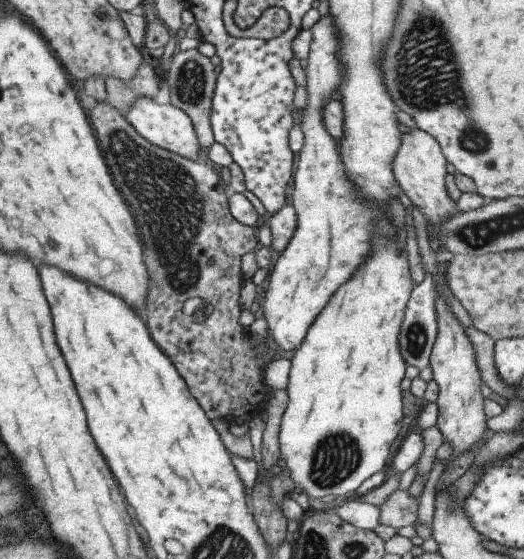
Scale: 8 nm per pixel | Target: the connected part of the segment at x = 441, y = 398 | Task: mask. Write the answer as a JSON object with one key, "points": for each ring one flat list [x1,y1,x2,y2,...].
{"points":[[443,296,434,298,436,312,436,337,428,358,432,370,432,379,438,386,435,400,438,417,435,426,441,431,444,441,452,444,452,456,467,450,477,440,481,440,485,432,485,420,482,407,483,397,479,393,480,370,474,358,474,350,469,337,462,329,457,318,451,313,449,304]]}

